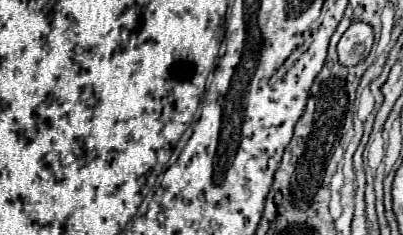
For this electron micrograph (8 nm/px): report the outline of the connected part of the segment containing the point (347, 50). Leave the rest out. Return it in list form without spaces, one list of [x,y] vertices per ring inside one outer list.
[[[357,21],[345,31],[345,35],[341,37],[341,41],[337,45],[339,61],[345,67],[353,67],[369,55],[371,47],[373,47],[373,29],[371,29],[371,25]]]

